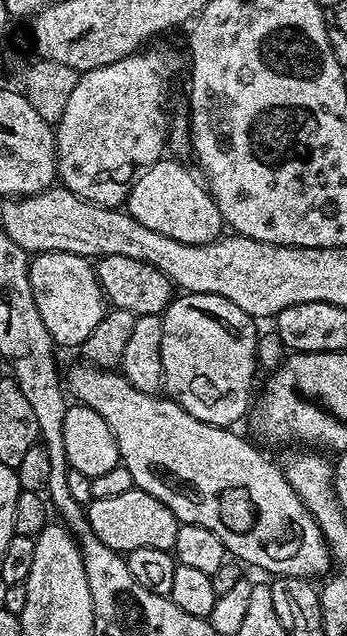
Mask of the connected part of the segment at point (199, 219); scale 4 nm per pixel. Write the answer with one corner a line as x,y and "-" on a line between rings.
167,161
154,162
135,179
127,193
127,213
137,220
137,224
145,224
145,228
153,228
153,232
161,232
161,236
169,236
181,244
214,242
225,230
214,196
181,163

